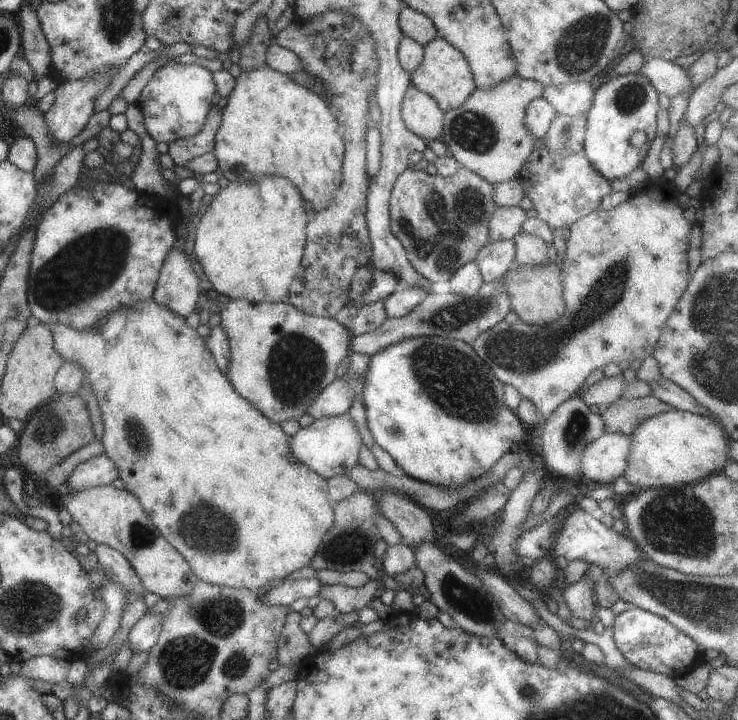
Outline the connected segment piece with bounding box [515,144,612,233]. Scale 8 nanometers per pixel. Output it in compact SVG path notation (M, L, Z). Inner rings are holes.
M543 144L527 155L515 179L519 181L521 188L523 188L524 196L527 196L531 201L535 216L548 226L551 233L562 226L570 227L578 218L589 214L593 209L599 208L601 198L612 191L608 180L603 178L603 175L600 175L587 162L582 150L568 154L566 157L551 157Z

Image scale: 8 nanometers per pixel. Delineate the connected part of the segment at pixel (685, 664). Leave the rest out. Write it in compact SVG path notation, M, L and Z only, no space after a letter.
M635 606L621 611L614 618L612 639L619 654L632 667L661 673L671 678L680 677L687 668L691 670L702 659L702 652L685 633L671 626L667 619Z

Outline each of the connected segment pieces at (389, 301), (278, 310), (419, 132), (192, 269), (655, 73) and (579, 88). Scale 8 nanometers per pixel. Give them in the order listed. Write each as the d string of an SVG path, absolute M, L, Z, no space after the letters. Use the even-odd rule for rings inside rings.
M399 281L383 300L386 318L407 314L411 308L425 298L427 292L429 288L425 284L409 286Z
M228 299L219 305L220 325L225 329L230 354L224 370L232 389L265 418L278 425L283 421L297 421L306 413L307 405L334 378L340 362L349 355L349 334L335 319L316 317L297 310L289 303L249 302Z
M413 85L407 87L400 102L400 117L409 132L425 142L439 140L443 113L430 96Z
M171 249L161 265L152 301L184 319L195 309L197 301L206 295L198 288L201 274L193 261L187 261L182 251Z
M650 58L644 60L637 74L646 78L657 93L668 98L683 92L691 92L692 89L690 77L682 61Z
M573 81L546 86L541 97L550 102L555 113L567 116L583 113L585 116L593 93L588 82Z

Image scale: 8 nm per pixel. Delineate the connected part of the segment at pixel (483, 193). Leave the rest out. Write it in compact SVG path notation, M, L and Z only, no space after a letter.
M407 167L395 177L388 198L389 228L403 247L410 265L423 280L429 283L449 280L462 264L474 260L478 250L486 243L487 221L497 207L491 191L492 184L463 167L448 177Z

